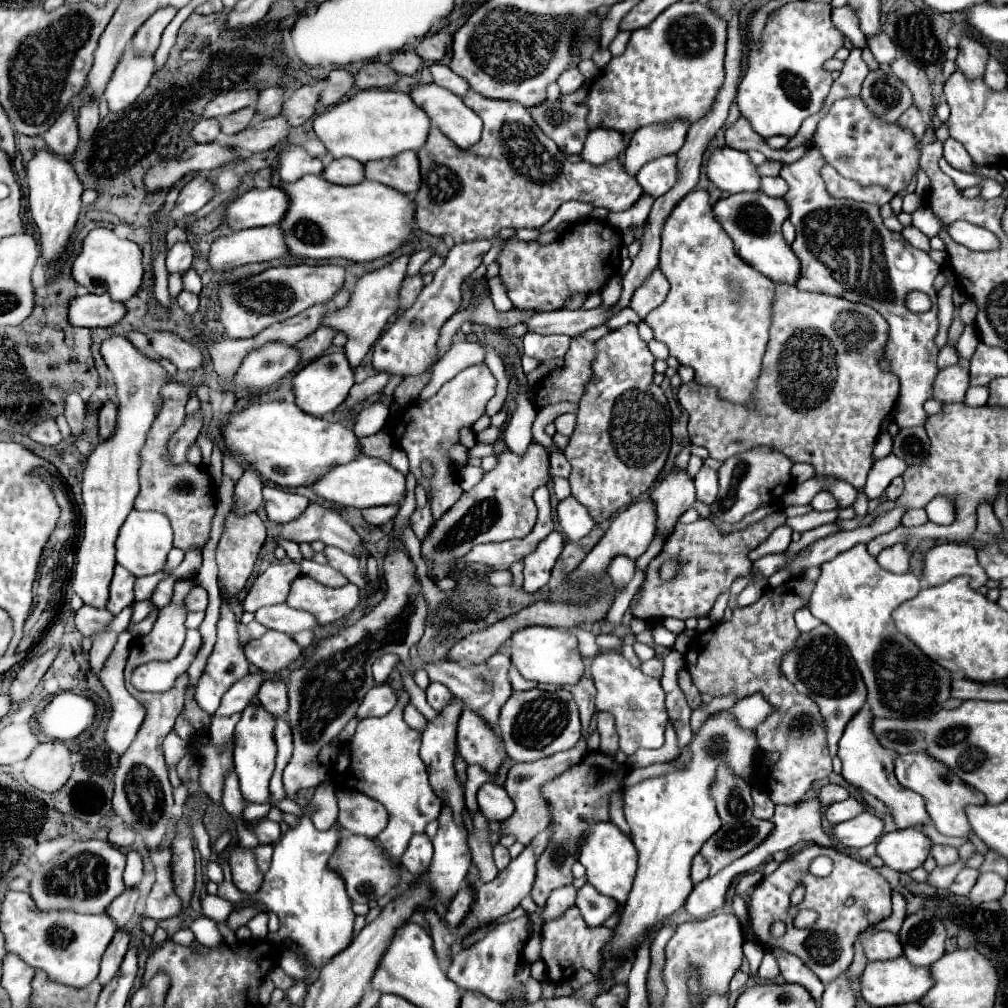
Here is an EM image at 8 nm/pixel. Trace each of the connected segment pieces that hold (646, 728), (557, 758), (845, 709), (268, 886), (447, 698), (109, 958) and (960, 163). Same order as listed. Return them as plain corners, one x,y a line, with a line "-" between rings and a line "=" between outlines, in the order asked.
606,650
592,658
590,672
596,684
596,708
614,716
616,732
620,736
620,750
630,756
638,748
658,748
664,744
664,728
668,724
668,712
664,706
664,690
660,680
642,674
634,668
620,650
=
580,740
572,750
566,750
566,752
560,752
560,754
554,754
552,758
542,758
542,760
536,760
536,762
516,762
510,772
508,772
508,778
506,778
506,792
508,796
512,798
512,802
516,804
516,810
514,810
514,818
510,818
508,822
502,822
502,836
504,834
514,834
518,838
518,842
522,844
528,844
538,832
542,832
548,822
550,822
550,808
548,808
548,802
542,798
540,790
542,786
560,776
562,772
566,772
570,766
576,766
584,760
584,756
588,754
588,748
586,748
586,742
=
822,624
810,632
802,632
796,638
794,648
782,656
780,668
782,674
790,682
794,682
798,692
810,696
820,706
820,712
824,714
826,722
830,754
836,754
838,740
844,732
844,726
848,724
848,718
852,718
852,714
856,714
856,710
860,710
866,702
866,686
860,678
850,650
826,624
=
304,814
300,816
298,826
288,828
274,844
272,864
264,874
264,884
258,894
249,895
238,890
232,882
229,864
218,856
217,862
224,874
224,880
218,886
218,896
234,903
245,899
264,902
280,918
280,930
268,934
268,940
282,942
290,938
306,954
308,962
320,968
352,942
352,926
356,918
342,876
330,868
330,856
336,852
340,838
340,824
322,832
314,828
310,814
=
430,684
428,686
428,690
426,690
426,696
428,696
428,704
436,710
436,712
440,712
444,706
448,706
452,700
454,700
454,696
452,696
452,692
444,686
444,684
=
118,930
112,944
108,946
108,950
102,956
102,964
100,964
100,974
98,974
98,982
102,986
106,986
116,972
120,970
120,964
124,960
124,954
128,950
128,930
=
948,138
944,142
944,158
948,160
950,166
958,168
958,170
966,170
968,173
982,174
982,176
988,176
988,178
998,178
1000,172
996,168
990,168
990,166
975,166
972,164
972,158
968,156
966,148
956,142
954,138

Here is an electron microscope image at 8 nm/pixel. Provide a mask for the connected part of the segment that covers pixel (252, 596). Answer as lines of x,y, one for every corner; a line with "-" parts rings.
284,560
280,564
272,564
264,574
260,574
250,592
244,598
244,610
256,612
268,604
284,604
290,592
290,582
300,576
300,564
292,560

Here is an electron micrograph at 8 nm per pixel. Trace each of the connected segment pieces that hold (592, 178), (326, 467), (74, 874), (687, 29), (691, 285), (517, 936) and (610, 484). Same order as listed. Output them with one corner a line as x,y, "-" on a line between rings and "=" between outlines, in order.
468,90
464,102
482,118
482,138
472,148
460,150
440,130
432,130
424,150
418,150
422,188
414,202
420,230
432,236
450,234
456,244
476,238
492,240
502,228
544,226
568,200
592,202
610,212
620,212
640,198
642,186
626,172
622,158
612,158
600,166
568,162
518,102
490,100
474,90
=
250,402
242,412
232,414
224,426
226,448
244,464
250,464
266,482
284,488
312,486
326,472
352,462
362,448
358,436
340,422
316,418
302,412
294,402
=
84,840
64,850
56,860
44,864
30,880
30,896
40,910
72,910
78,914
102,914
108,904
124,892
122,872
126,856
110,842
=
676,2
670,8
666,8
652,24
632,32
626,52
620,58
612,58
588,90
588,124
592,128
614,128
622,134
632,134
640,126
668,122
672,118
688,118
690,122
702,118
716,100
720,82
724,82
722,66
726,24
726,18
716,18
716,14
708,10
708,6
702,6
698,2
=
692,190
692,194
686,194
664,222
658,268
668,278
670,292
668,298
646,318
648,326
654,330
654,338
668,344
670,356
674,356
682,366
690,366
694,370
696,382
716,388
722,400
750,408
754,402
752,394
760,378
762,356
768,344
776,284
748,266
734,252
730,236
714,218
706,190
=
520,916
512,922
496,926
492,932
486,934
484,940
472,944
470,948
464,948
456,952
450,968
446,970
446,976
456,982
462,990
480,992
492,1000
498,1002
510,1002
510,994
514,994
520,986
520,982
514,978
514,970
518,962
522,962
522,948
528,940
528,918
=
626,324
596,342
592,380
580,400
576,430
564,448
572,466
572,496
588,508
596,524
642,496
666,464
672,444
670,406
662,388
652,382
654,360
636,324

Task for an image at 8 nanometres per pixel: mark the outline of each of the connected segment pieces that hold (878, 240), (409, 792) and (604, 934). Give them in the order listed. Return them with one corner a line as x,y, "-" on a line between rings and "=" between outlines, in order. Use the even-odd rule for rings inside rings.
812,148
804,158
800,158
800,162
782,166
780,170
780,176
790,186
784,200
790,206
790,222
796,226
792,250
798,254
802,264
796,288
868,304
882,314
890,324
890,336
882,356
888,360
888,370
900,380
900,398
894,410
894,422
900,428
924,426
928,420
924,402
934,398
932,384
938,374
938,348
934,342
938,334
938,304
932,284
940,266
932,262
926,252
910,246
900,232
888,230
882,224
880,208
876,204
832,198
820,176
822,166
822,154
-
914,290
930,296
932,308
928,312
916,314
906,308
906,294
=
402,688
396,692
396,696
398,702
390,714
382,718
368,718
358,722
356,734
348,742
348,748
344,746
340,750
334,770
340,774
344,786
350,784
350,788
360,790
386,806
390,820
388,826
378,836
378,842
392,858
398,860
404,854
412,834
424,832
426,824
438,818
442,802
436,794
428,792
428,772
418,756
422,734
408,728
408,724
402,718
410,694
=
576,906
568,908
560,918
554,918
542,926
541,958
545,961
548,977
558,983
563,979
563,970
575,973
578,969
590,970
592,974
602,972
602,946
612,938
612,930
600,926
590,928
582,918
-
543,946
561,946
560,952
543,952

